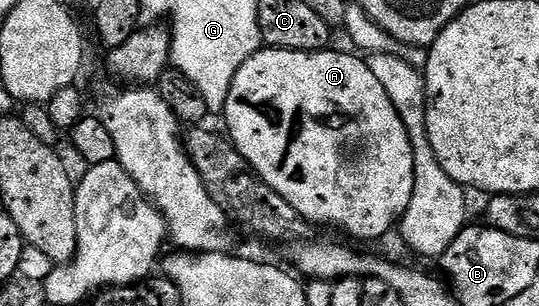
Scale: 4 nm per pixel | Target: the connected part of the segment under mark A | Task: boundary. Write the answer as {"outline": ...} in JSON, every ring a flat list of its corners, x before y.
{"outline":[[261,47,234,74,234,82,230,86,230,98,226,98,226,106,222,113,224,124,228,127,226,131,227,139,240,151,242,158,251,166,264,181,298,214,303,220,308,220,314,226,320,224,337,224,340,228,345,228,352,236,357,236,360,240,376,240,379,236,384,236,388,231,395,229,400,220,406,214,406,206,410,206,410,194,414,194,414,150,410,146,410,138,402,126,402,118,398,118,398,110,394,110,394,102,382,90,382,82,374,78,370,71,367,59,359,55,348,52,332,52,325,50,323,52,291,52,281,48]]}

